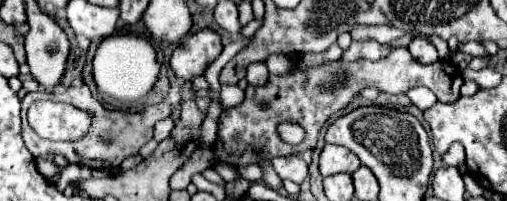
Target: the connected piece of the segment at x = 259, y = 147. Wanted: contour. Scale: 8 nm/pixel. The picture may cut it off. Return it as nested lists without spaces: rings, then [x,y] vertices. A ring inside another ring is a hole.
[[[395,47],[391,53],[377,63],[361,61],[361,63],[345,63],[335,61],[325,67],[301,71],[293,69],[285,77],[271,75],[269,83],[265,87],[253,87],[249,85],[245,89],[245,101],[227,113],[221,115],[221,127],[217,133],[217,145],[213,149],[215,161],[229,163],[233,167],[245,167],[251,163],[259,163],[259,159],[273,159],[279,155],[295,155],[303,153],[305,149],[313,149],[317,143],[317,133],[325,125],[325,121],[335,115],[339,109],[343,109],[361,89],[375,87],[385,93],[407,93],[411,87],[429,87],[439,101],[443,103],[455,103],[459,99],[459,89],[463,85],[463,77],[457,67],[449,61],[435,61],[429,65],[421,65],[411,57],[407,47]],[[285,121],[297,123],[305,129],[305,139],[299,145],[285,143],[277,127]]]

